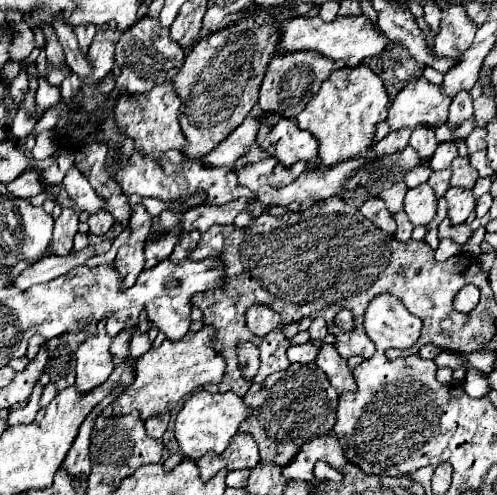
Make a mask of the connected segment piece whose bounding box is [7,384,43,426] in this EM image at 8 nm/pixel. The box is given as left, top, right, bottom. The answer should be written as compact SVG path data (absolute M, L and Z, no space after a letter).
M35 384L29 400L21 402L21 404L13 404L13 408L9 408L9 416L7 416L7 426L17 426L17 424L29 424L33 422L35 414L39 412L39 396L43 392L41 384Z

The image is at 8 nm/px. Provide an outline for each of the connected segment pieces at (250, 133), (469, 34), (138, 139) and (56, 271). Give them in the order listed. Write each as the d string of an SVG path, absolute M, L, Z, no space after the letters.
M247 116L245 122L233 130L225 142L221 142L213 152L209 152L207 156L201 158L203 164L209 166L219 166L219 168L231 168L235 164L235 160L239 160L245 154L245 148L255 146L255 138L257 138L257 128L259 128L259 120L253 116Z
M461 6L449 8L449 12L441 12L439 32L433 34L435 50L441 50L441 56L455 56L467 50L475 38L477 26L465 16Z
M177 68L167 72L167 78L163 84L157 84L153 90L143 94L121 94L117 98L117 104L113 108L117 128L125 132L129 138L135 140L135 146L147 154L153 154L153 158L159 158L161 152L171 148L181 148L185 144L185 136L177 122L177 110L181 106L181 100L173 88L173 76L177 74Z
M105 238L103 242L97 242L97 244L89 244L85 246L83 250L71 250L69 254L65 256L55 256L55 254L49 254L45 258L41 258L39 262L35 262L33 266L25 268L19 276L15 276L11 282L17 284L21 290L33 286L33 284L41 284L41 282L49 282L57 276L63 276L67 274L69 270L73 270L75 266L81 266L89 256L93 254L103 254L111 248L111 242L109 238Z

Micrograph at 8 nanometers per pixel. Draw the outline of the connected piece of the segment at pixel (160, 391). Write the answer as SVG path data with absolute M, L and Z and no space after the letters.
M203 326L199 332L187 332L183 340L165 338L159 348L149 348L143 356L135 358L135 380L133 384L117 396L101 414L109 416L125 416L133 410L141 412L143 420L149 420L159 414L171 412L189 392L195 392L203 384L219 384L225 372L225 360L213 350L209 344L213 336L213 328Z

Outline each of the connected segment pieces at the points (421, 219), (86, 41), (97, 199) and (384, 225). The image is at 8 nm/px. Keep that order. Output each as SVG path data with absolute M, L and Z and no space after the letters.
M429 184L411 188L405 196L405 212L413 226L429 226L437 214L437 198Z
M85 24L85 26L75 26L75 36L79 40L79 48L81 48L81 54L85 54L91 46L91 40L95 36L97 28L93 24Z
M75 166L63 178L63 186L67 188L69 196L79 206L79 210L85 210L89 214L105 210L105 200L101 196L97 196L97 192L89 186L87 178Z
M369 198L369 200L365 200L363 206L359 208L359 212L387 234L394 235L397 228L395 220L389 214L389 210L385 208L385 202L381 198Z

